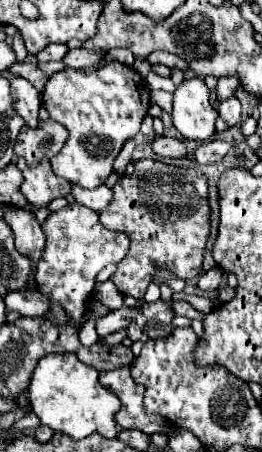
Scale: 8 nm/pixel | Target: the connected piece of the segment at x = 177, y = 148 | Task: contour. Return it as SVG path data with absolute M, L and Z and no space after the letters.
M155 136L151 140L151 148L159 156L169 156L169 158L183 158L187 154L187 148L181 140L171 138L171 136Z

